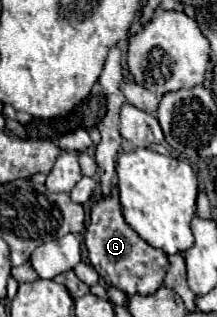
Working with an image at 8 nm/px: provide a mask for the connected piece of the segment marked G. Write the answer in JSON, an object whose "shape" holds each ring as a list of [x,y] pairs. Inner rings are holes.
{"shape":[[[116,189],[92,207],[92,219],[84,233],[84,243],[88,247],[90,263],[94,265],[98,275],[108,285],[118,287],[126,295],[150,295],[162,285],[162,279],[168,271],[168,257],[164,251],[144,243],[144,239],[124,221]]]}

